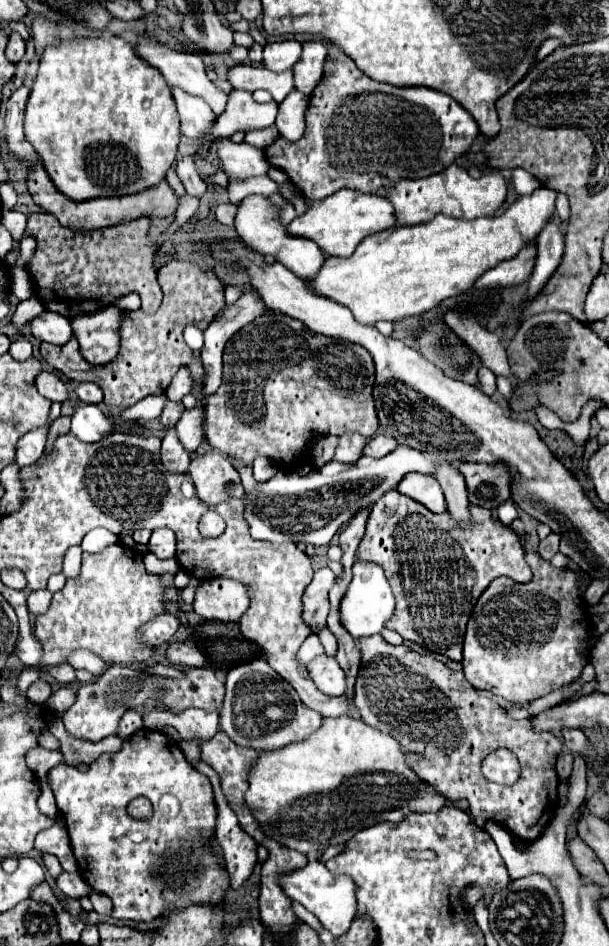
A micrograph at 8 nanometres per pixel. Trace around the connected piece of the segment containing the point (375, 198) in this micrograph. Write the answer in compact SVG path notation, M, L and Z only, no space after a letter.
M338 190L332 196L316 202L304 214L296 216L286 232L298 238L308 238L318 244L326 256L350 256L354 248L370 234L376 234L386 228L394 228L394 208L386 198L378 194L364 194L360 190Z

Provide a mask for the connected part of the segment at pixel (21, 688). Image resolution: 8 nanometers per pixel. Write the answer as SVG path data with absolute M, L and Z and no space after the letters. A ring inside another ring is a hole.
M26 668L26 670L24 670L20 676L18 676L18 684L16 684L16 690L18 690L20 694L26 694L28 686L30 686L30 684L32 684L32 680L34 680L32 676L36 674L36 670L38 670L38 668Z

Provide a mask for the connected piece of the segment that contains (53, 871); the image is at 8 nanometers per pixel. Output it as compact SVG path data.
M42 854L42 860L44 860L44 866L48 868L50 876L52 876L52 878L56 878L56 876L60 874L60 870L62 870L60 860L58 860L54 854Z

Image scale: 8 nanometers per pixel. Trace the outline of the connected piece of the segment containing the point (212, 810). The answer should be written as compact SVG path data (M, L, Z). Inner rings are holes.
M142 728L138 730L136 734L132 734L130 738L124 740L122 748L118 752L106 752L104 756L100 756L90 768L88 772L80 772L76 770L74 766L68 766L68 764L58 764L54 766L50 772L48 772L48 782L52 786L52 792L54 792L54 798L56 798L56 804L58 804L58 810L62 814L62 820L68 828L68 834L70 834L70 844L72 844L72 850L74 850L74 856L78 860L78 872L80 876L84 876L84 880L88 880L88 884L100 892L100 894L106 894L112 898L114 902L114 910L112 910L112 916L114 918L120 918L120 920L136 920L136 922L150 922L154 920L156 916L164 916L166 912L170 912L172 908L180 908L180 906L188 906L188 904L204 904L204 902L222 902L224 900L224 892L228 888L228 874L222 866L222 862L218 860L218 856L214 856L212 850L200 846L200 834L202 834L202 840L204 838L210 838L214 834L214 828L216 828L216 804L214 804L214 794L212 794L212 784L210 780L200 774L198 770L194 770L192 764L188 764L184 752L180 750L180 746L176 744L176 740L172 740L168 734L160 732L160 730L150 730L150 728ZM138 796L146 796L152 806L154 806L154 814L148 818L148 820L134 820L126 814L126 804Z

